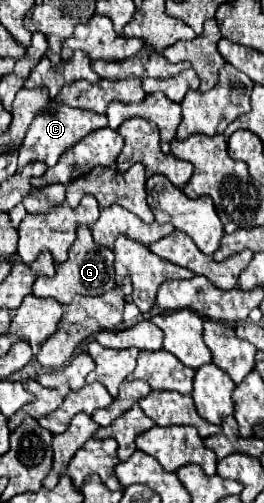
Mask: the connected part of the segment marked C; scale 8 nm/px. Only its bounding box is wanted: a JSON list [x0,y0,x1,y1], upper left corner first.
[18,103,106,169]

